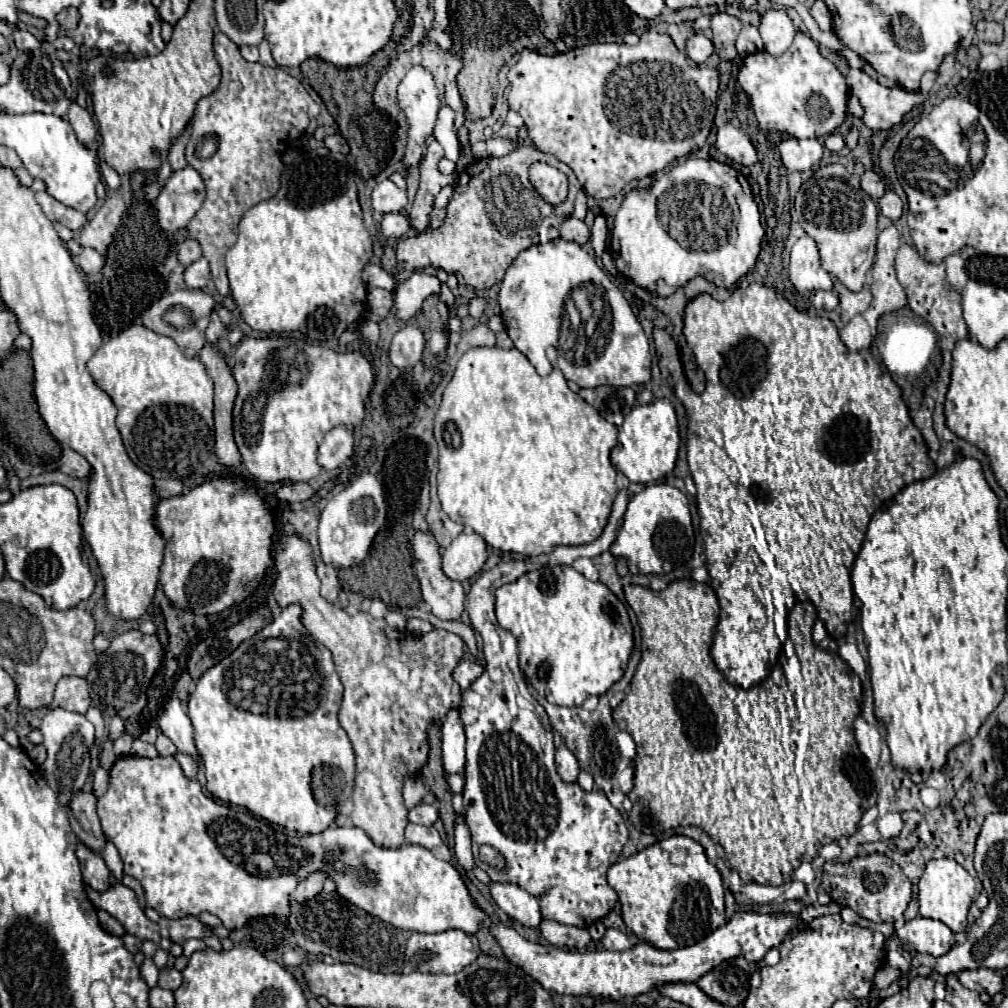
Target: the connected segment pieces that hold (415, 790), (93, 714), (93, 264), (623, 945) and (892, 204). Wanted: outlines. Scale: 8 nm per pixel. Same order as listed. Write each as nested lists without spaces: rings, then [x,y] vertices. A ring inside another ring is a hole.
[[[410,777],[404,783],[404,803],[406,803],[408,809],[412,809],[414,805],[418,805],[424,795],[426,795],[426,787],[424,787],[422,781],[416,781],[414,777]]]
[[[91,706],[85,714],[86,718],[93,723],[95,727],[95,745],[99,749],[99,752],[102,752],[102,741],[101,739],[106,735],[107,730],[105,730],[105,724],[102,717],[101,711]]]
[[[82,249],[82,253],[78,255],[78,267],[86,273],[86,275],[94,275],[102,269],[104,265],[104,257],[100,253],[96,253],[96,249]]]
[[[606,929],[604,937],[600,939],[598,947],[596,949],[608,949],[608,951],[624,951],[624,949],[630,949],[634,947],[636,943],[640,943],[640,939],[636,935],[624,935],[616,929]]]
[[[886,191],[886,195],[878,201],[878,207],[884,217],[896,221],[902,215],[902,199],[894,191]]]

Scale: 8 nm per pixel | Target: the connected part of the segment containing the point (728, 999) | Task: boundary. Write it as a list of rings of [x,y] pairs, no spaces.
[[[730,961],[720,963],[718,967],[708,971],[706,975],[702,975],[696,981],[696,985],[700,985],[700,989],[704,989],[704,993],[708,993],[708,997],[712,997],[714,1001],[720,1001],[722,1005],[728,1005],[728,1007],[742,1005],[750,991],[746,977],[740,977],[740,981],[736,981],[736,977],[732,979]]]

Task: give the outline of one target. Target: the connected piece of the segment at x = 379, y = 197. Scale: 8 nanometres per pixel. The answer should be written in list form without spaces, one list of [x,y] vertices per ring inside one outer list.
[[[382,181],[372,191],[372,207],[376,213],[396,213],[408,205],[406,191],[398,189],[392,181]]]

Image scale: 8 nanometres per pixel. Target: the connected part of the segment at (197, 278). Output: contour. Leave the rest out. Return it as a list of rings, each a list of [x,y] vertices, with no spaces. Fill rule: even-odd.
[[[202,257],[200,261],[192,263],[186,267],[184,271],[184,281],[190,289],[204,289],[210,281],[210,269],[208,269],[208,261]]]

